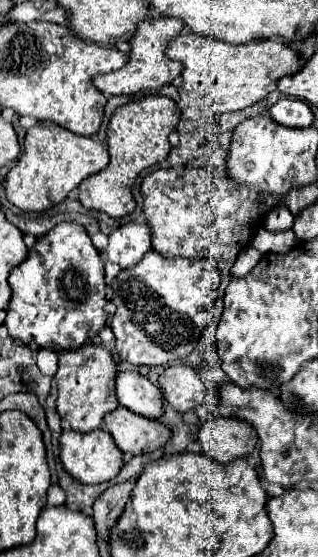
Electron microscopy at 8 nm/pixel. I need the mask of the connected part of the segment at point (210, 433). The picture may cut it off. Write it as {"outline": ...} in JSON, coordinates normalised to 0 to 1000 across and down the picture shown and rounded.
{"outline":[[[739,749],[645,758],[626,768],[619,788],[635,813],[689,831],[777,820],[808,799],[802,770]]]}

